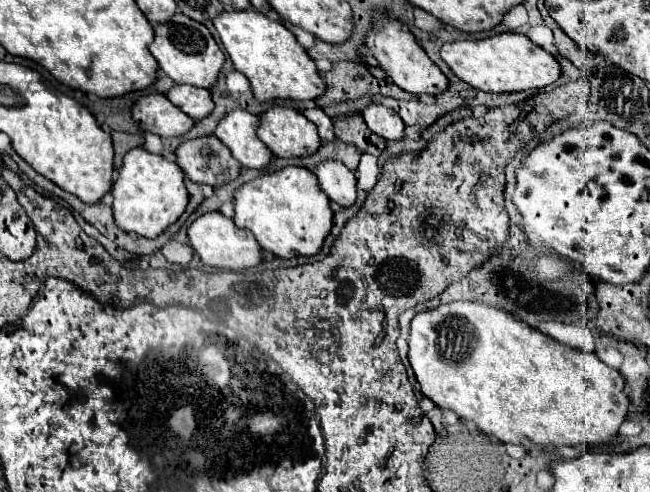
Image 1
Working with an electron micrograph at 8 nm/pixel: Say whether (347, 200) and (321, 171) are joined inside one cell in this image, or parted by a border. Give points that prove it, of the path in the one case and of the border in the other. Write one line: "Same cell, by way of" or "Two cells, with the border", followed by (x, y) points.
Same cell, by way of (344, 201)

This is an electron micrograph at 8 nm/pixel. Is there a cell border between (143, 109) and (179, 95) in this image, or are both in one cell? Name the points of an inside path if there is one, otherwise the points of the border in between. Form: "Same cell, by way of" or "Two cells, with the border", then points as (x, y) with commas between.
Two cells, with the border (166, 95), (174, 106), (177, 106), (184, 114), (187, 114), (195, 121)

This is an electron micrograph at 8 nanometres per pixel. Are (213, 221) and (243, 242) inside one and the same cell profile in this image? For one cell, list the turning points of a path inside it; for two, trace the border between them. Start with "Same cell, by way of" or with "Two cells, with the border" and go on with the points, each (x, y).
Same cell, by way of (229, 232)

